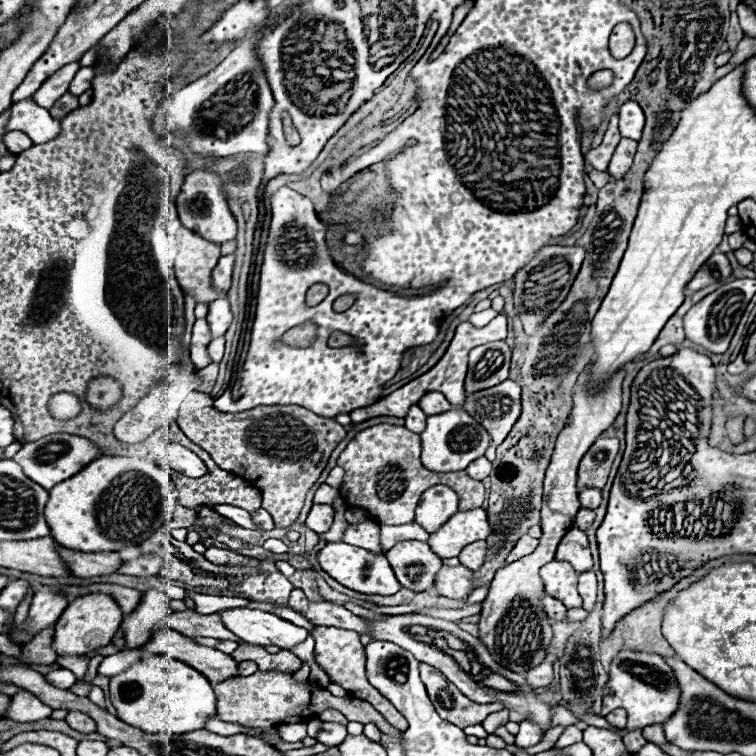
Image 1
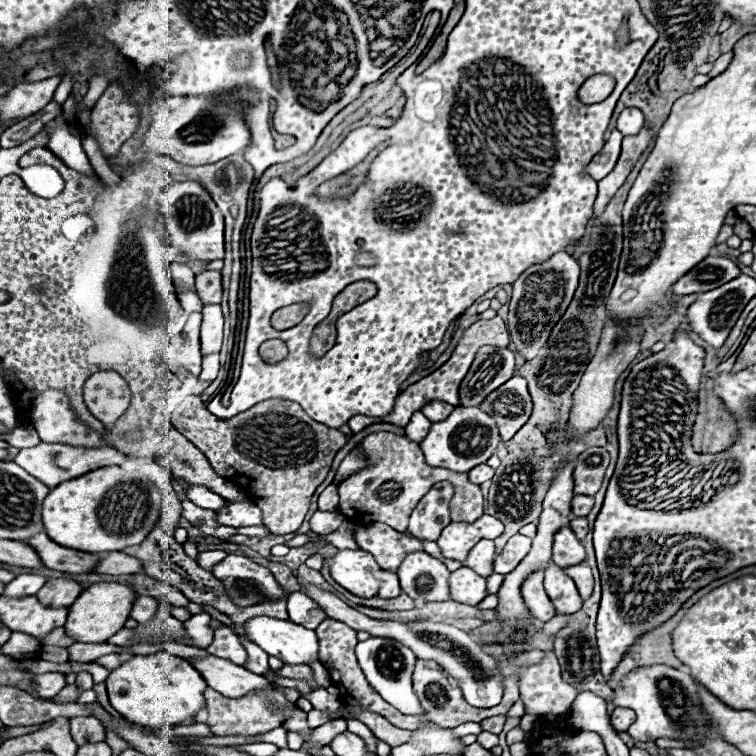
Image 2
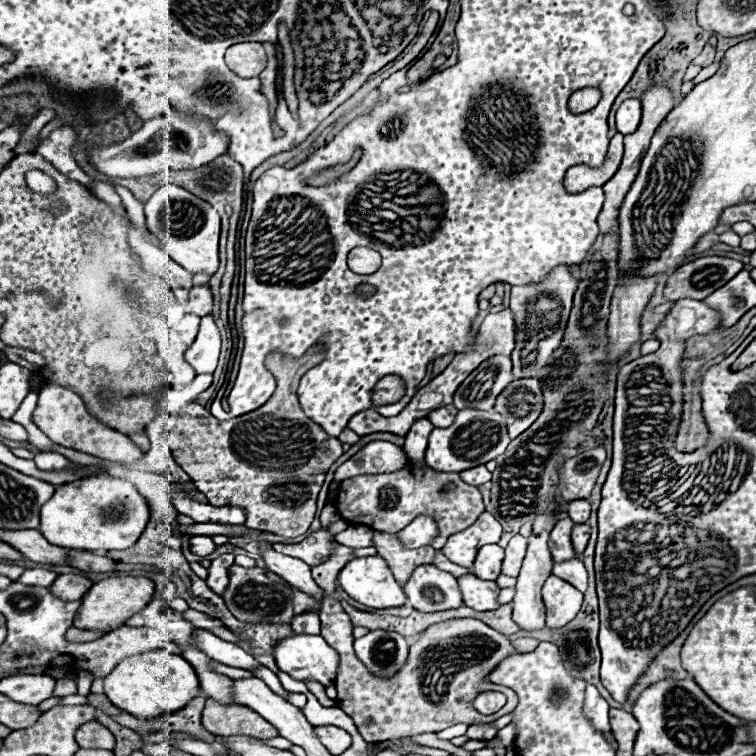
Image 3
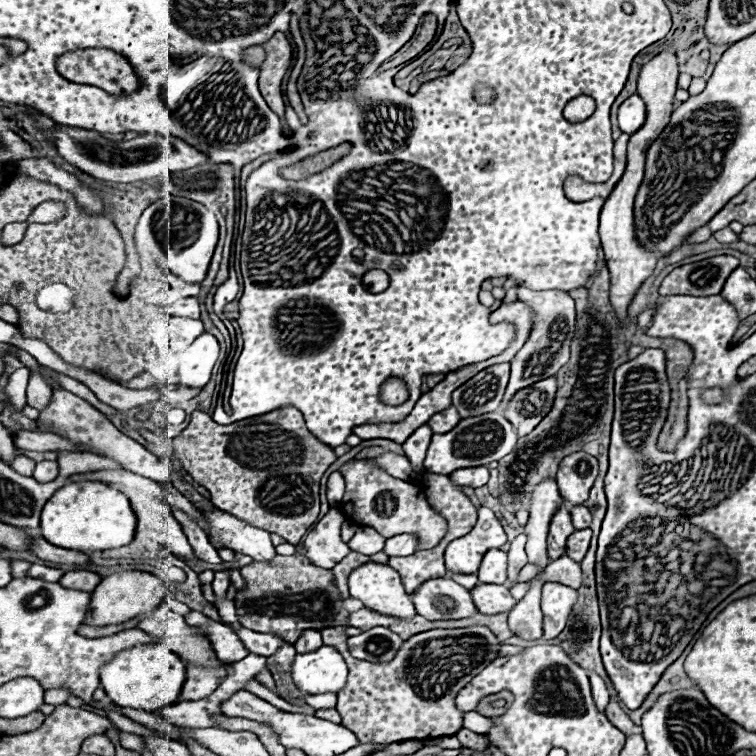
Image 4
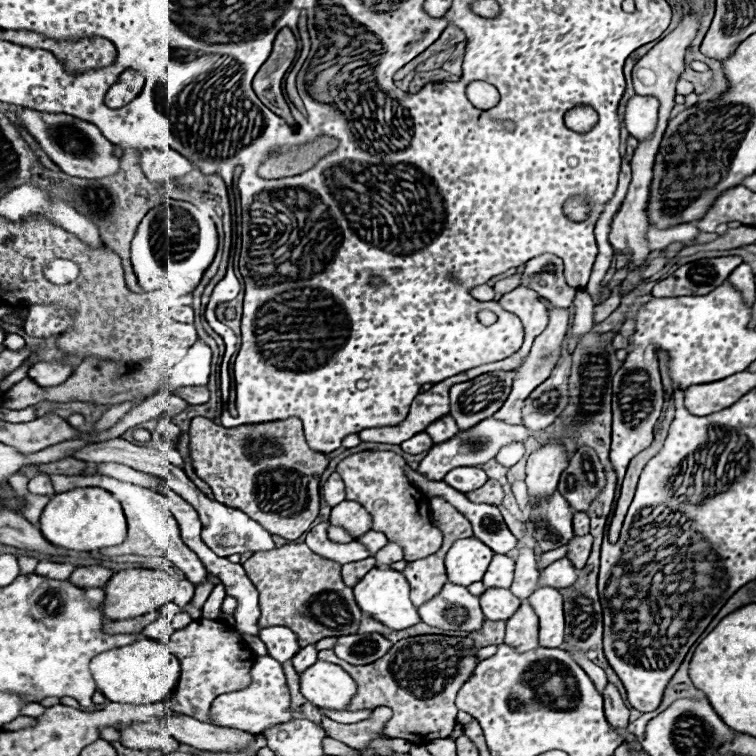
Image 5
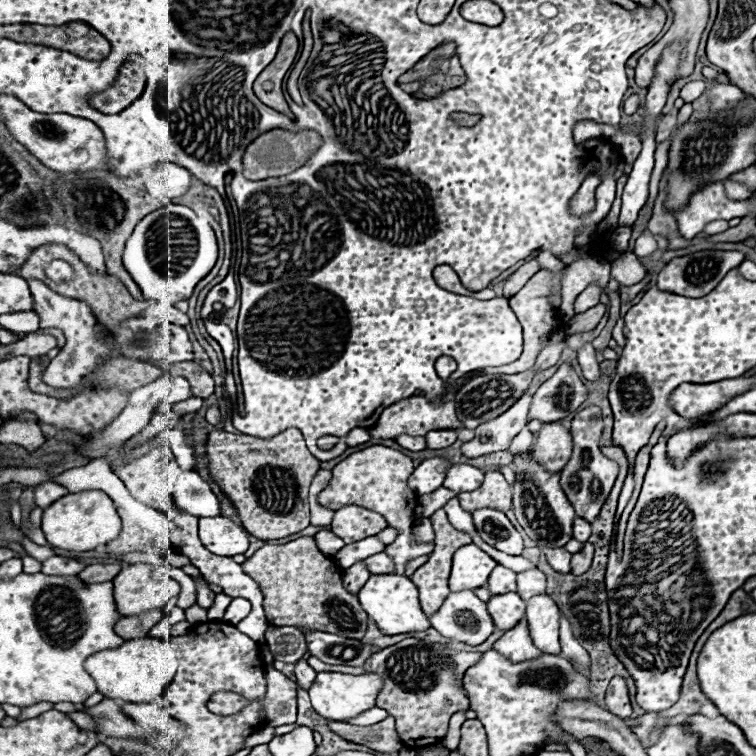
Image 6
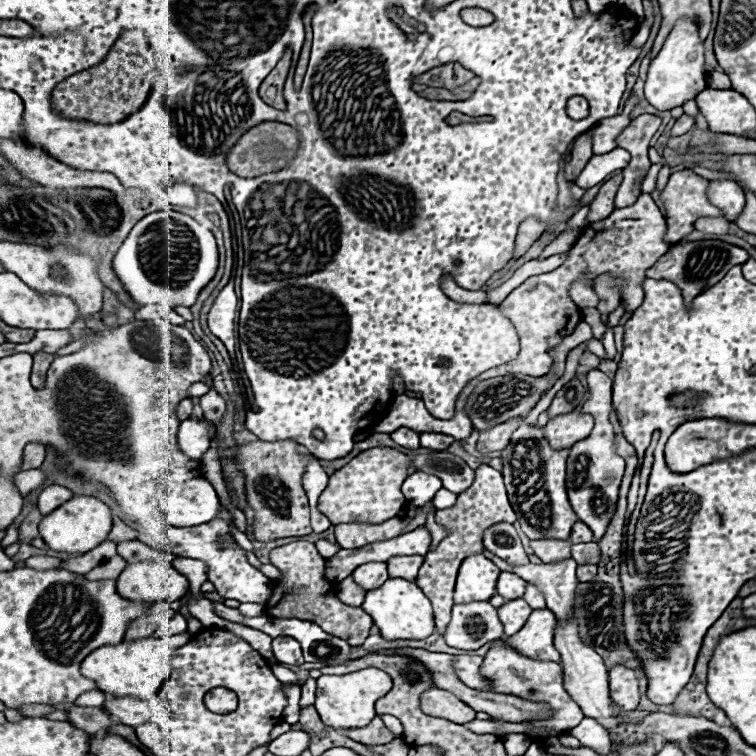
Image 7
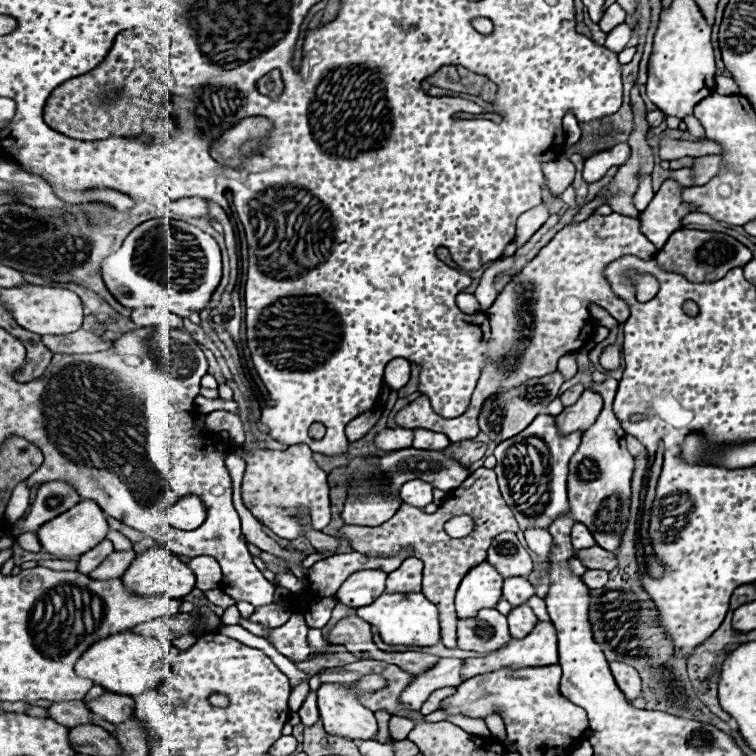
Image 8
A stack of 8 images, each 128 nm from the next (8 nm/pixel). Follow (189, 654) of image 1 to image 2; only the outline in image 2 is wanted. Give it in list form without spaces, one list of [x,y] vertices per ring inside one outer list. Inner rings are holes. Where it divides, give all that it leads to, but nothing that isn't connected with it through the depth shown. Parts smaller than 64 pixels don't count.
[[[208,654],[204,658],[188,658],[188,662],[192,662],[196,670],[200,670],[202,678],[208,682],[210,688],[218,690],[228,698],[240,698],[248,692],[254,692],[258,686],[264,688],[270,684],[264,676],[252,674],[244,666],[238,666],[214,654]]]

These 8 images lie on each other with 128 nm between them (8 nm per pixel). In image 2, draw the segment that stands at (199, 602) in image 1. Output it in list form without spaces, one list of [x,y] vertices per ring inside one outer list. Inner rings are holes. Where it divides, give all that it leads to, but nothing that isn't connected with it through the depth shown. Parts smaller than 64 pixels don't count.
[[[210,612],[194,614],[194,616],[190,616],[190,618],[184,622],[187,632],[186,636],[192,638],[198,648],[206,648],[206,646],[212,642],[212,638],[214,638],[208,622],[210,622]]]

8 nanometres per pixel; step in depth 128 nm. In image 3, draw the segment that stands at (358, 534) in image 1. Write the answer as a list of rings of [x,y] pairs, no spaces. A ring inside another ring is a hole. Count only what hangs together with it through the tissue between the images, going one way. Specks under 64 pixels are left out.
[[[376,530],[372,542],[374,542],[374,548],[378,550],[378,556],[382,556],[388,562],[388,568],[392,570],[392,574],[400,584],[406,584],[406,580],[410,578],[416,566],[432,564],[432,558],[434,558],[432,546],[406,550],[406,546],[396,538],[396,534]]]

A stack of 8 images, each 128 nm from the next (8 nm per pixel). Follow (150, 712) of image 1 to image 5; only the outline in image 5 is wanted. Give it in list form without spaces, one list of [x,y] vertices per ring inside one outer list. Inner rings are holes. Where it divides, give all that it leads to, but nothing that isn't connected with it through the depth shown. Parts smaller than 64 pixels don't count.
[[[140,638],[130,646],[114,648],[100,654],[98,658],[92,660],[90,670],[94,674],[98,690],[108,698],[108,702],[118,702],[118,704],[164,702],[168,694],[172,694],[180,678],[178,658],[168,650],[164,642],[156,642],[148,638]]]

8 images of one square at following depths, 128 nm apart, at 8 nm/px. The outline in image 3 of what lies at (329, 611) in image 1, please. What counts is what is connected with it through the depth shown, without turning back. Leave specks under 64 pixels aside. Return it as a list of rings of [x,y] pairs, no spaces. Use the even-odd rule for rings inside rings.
[[[306,610],[306,614],[292,616],[290,626],[298,634],[302,634],[302,632],[304,634],[320,634],[320,618],[318,618],[318,612]]]

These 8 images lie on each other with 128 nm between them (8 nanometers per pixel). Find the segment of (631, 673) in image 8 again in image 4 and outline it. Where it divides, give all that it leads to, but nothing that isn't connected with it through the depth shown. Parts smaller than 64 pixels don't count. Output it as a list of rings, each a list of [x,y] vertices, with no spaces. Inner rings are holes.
[[[610,700],[610,704],[606,706],[606,716],[608,716],[608,720],[610,720],[618,730],[622,730],[626,736],[632,734],[634,722],[626,716],[626,712],[622,710],[622,706],[620,706],[616,700]]]

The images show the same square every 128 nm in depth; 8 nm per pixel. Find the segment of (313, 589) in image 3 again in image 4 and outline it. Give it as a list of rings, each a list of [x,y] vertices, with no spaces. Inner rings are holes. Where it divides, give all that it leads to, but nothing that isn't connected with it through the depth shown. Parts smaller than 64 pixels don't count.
[[[214,508],[212,512],[204,512],[204,510],[200,510],[200,512],[204,514],[204,518],[210,524],[210,542],[214,544],[214,548],[224,546],[224,548],[230,548],[234,552],[248,554],[258,562],[270,562],[272,558],[276,558],[276,550],[274,550],[274,544],[270,540],[270,532],[260,530],[260,528],[252,528],[246,522],[242,522],[240,518],[224,512],[224,510],[218,510],[218,508]]]

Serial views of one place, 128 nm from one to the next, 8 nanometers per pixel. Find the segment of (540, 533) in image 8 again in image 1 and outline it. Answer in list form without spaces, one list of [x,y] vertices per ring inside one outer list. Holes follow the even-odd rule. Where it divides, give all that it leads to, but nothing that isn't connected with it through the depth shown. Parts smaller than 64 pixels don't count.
[[[594,572],[578,574],[578,592],[584,600],[584,610],[592,612],[592,606],[596,604],[596,596],[598,596],[598,582]]]

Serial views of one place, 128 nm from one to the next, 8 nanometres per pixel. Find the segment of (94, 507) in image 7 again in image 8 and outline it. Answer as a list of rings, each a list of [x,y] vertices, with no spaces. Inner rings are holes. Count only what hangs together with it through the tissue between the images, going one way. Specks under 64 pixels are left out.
[[[82,500],[72,510],[66,510],[64,514],[52,518],[52,522],[46,522],[44,526],[40,526],[40,530],[36,534],[38,534],[38,540],[42,540],[44,550],[58,558],[82,556],[84,552],[92,550],[98,542],[102,542],[106,538],[108,522],[106,522],[106,514],[100,510],[100,506],[96,502]]]

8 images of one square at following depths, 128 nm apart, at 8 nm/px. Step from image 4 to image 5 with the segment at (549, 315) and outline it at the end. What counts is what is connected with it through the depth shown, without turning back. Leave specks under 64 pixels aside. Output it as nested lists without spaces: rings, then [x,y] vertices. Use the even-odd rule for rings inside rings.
[[[540,298],[540,300],[548,306],[550,322],[548,322],[546,330],[534,340],[532,350],[530,350],[528,356],[524,358],[522,366],[518,366],[518,368],[514,370],[514,372],[516,372],[516,378],[514,378],[510,396],[506,398],[504,406],[494,414],[494,418],[504,420],[504,422],[508,422],[508,424],[520,424],[520,416],[522,416],[520,410],[522,410],[522,406],[524,406],[524,400],[526,400],[528,394],[530,394],[536,386],[540,386],[540,382],[544,382],[544,380],[552,374],[552,370],[556,368],[556,364],[558,364],[558,360],[560,360],[560,354],[562,354],[562,340],[564,340],[564,336],[566,336],[566,332],[568,332],[568,326],[570,326],[570,322],[572,322],[572,312],[570,312],[570,308],[556,308],[556,306],[550,304],[546,298]]]

